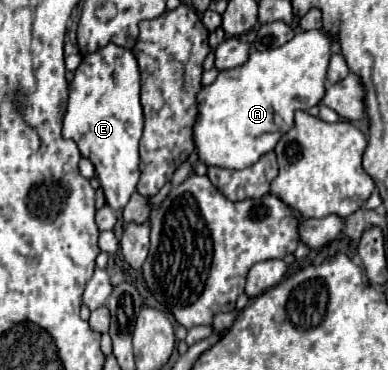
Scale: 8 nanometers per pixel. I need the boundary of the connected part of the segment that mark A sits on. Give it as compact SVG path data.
M309 30L295 34L287 44L273 50L253 50L249 60L237 68L221 70L215 82L201 88L197 94L197 122L193 126L193 140L197 146L199 162L219 168L247 168L263 154L271 152L279 138L293 126L295 110L309 110L319 104L325 92L325 72L331 58L331 40L321 30Z

